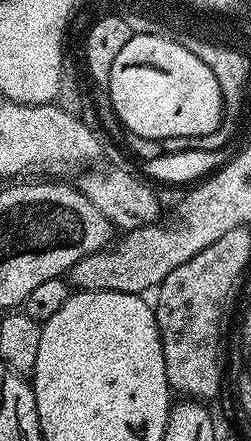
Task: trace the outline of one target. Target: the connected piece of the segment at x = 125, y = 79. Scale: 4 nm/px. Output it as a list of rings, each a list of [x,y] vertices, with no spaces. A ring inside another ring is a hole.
[[[134,36],[118,52],[106,84],[113,110],[128,134],[161,139],[214,133],[224,119],[222,92],[214,72],[172,36]]]

